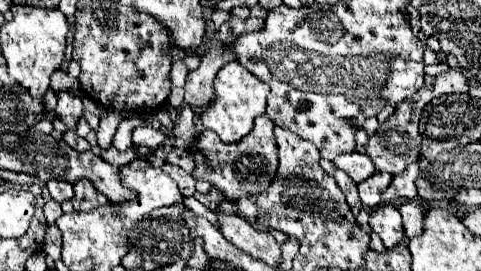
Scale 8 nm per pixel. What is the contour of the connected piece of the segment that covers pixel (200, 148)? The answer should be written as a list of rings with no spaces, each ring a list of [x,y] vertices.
[[[258,115],[254,119],[254,129],[240,143],[232,145],[222,143],[216,133],[204,131],[190,149],[196,159],[196,169],[192,177],[216,185],[228,201],[238,201],[242,197],[264,191],[264,187],[272,183],[272,175],[276,175],[278,167],[278,155],[276,155],[278,147],[272,129],[274,129],[272,119],[268,115]]]

